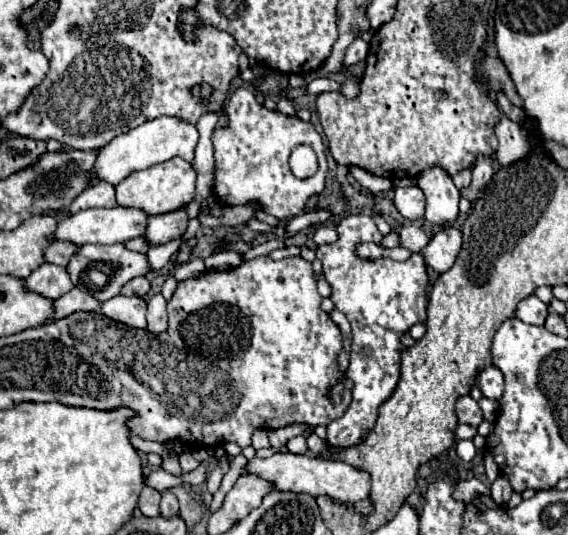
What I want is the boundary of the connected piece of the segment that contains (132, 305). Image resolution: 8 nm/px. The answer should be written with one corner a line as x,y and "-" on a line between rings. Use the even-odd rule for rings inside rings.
114,296
102,302
100,312
114,322
122,322
132,328
146,328
146,300
140,296

